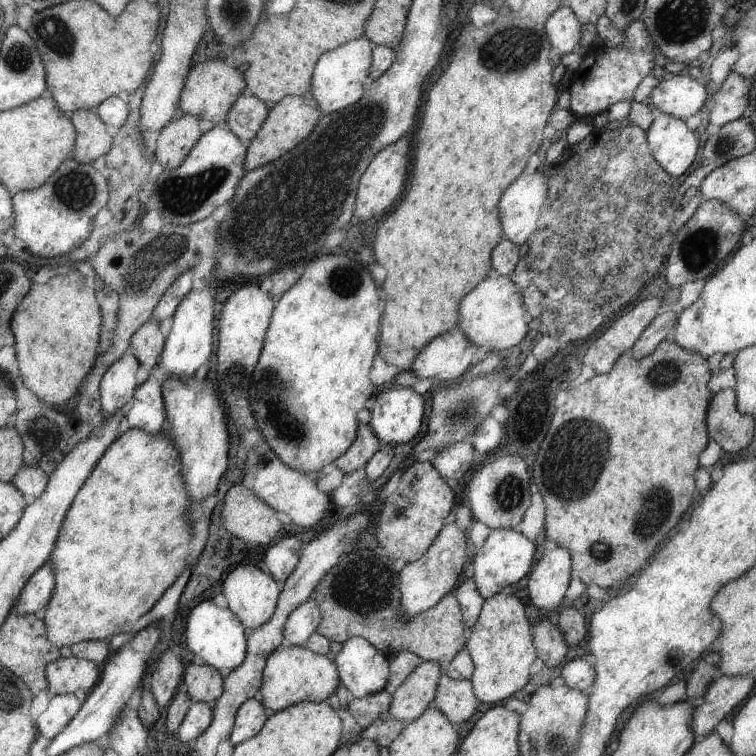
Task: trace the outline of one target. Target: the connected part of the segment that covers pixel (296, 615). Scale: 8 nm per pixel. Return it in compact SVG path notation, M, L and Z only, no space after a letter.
M314 596L292 611L284 629L284 644L306 646L322 621L321 610Z

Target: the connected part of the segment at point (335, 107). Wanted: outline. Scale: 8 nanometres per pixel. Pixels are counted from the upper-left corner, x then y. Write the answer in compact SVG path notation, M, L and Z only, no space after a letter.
M365 35L329 50L316 61L310 94L319 103L324 115L346 109L363 97L366 92L365 83L370 79L371 66L374 64L373 53L372 41Z

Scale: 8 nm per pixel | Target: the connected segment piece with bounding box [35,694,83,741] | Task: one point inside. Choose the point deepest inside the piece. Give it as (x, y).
(62, 709)

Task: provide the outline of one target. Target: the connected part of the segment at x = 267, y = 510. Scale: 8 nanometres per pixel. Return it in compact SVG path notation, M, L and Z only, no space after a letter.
M245 481L228 490L220 511L226 530L245 543L250 541L266 546L282 532L277 510L264 502Z

